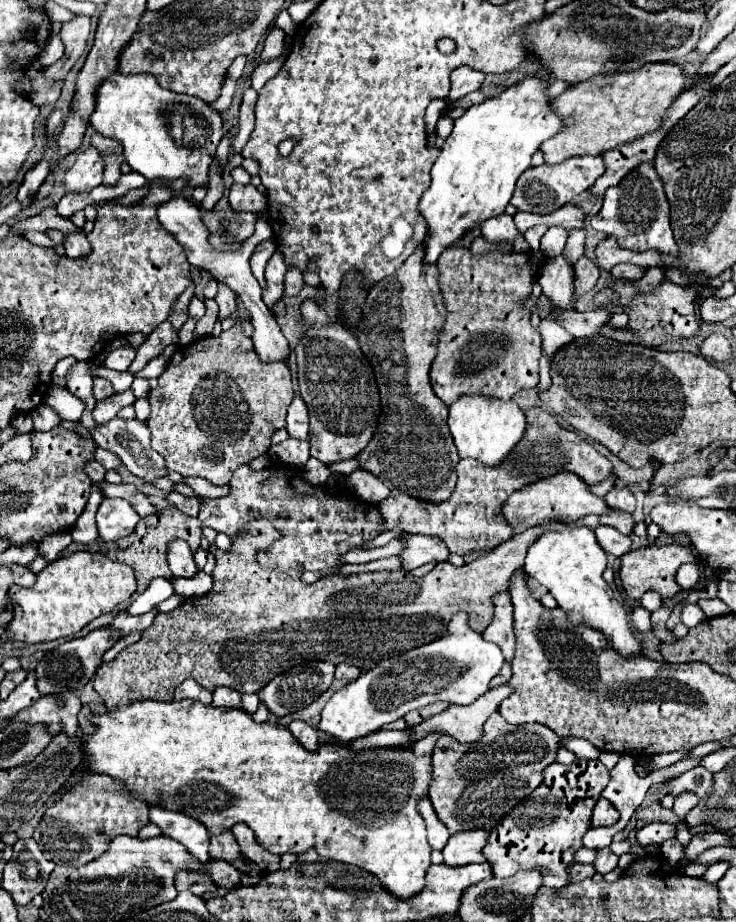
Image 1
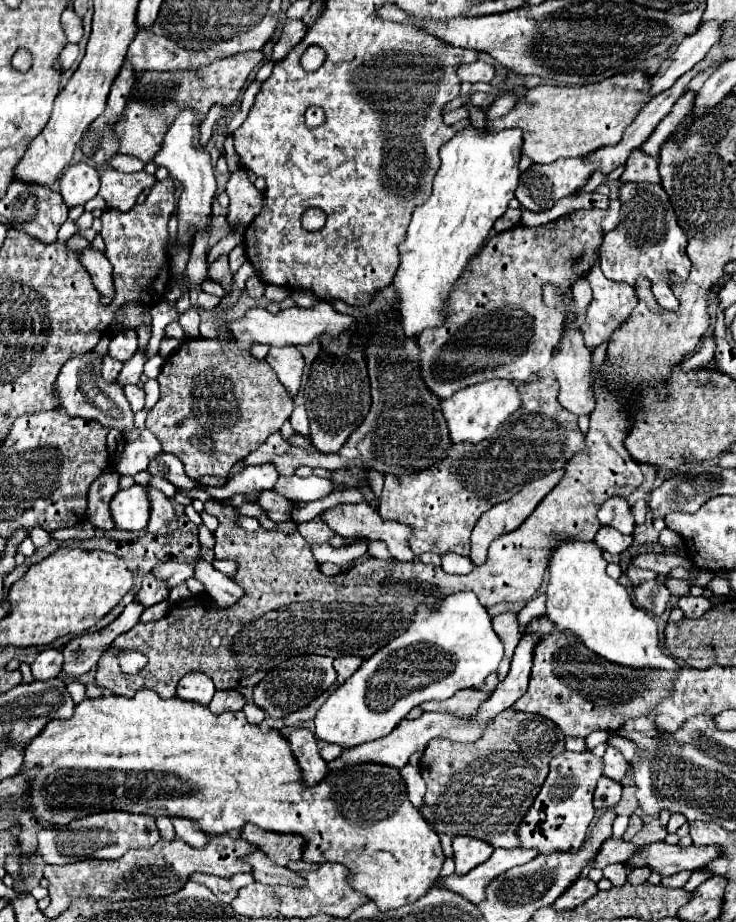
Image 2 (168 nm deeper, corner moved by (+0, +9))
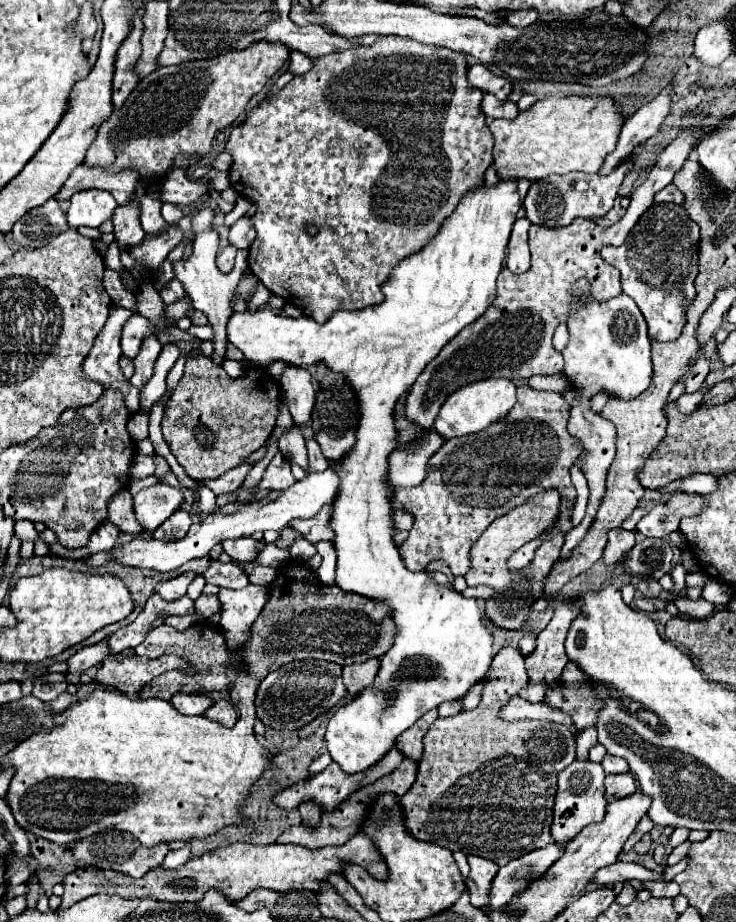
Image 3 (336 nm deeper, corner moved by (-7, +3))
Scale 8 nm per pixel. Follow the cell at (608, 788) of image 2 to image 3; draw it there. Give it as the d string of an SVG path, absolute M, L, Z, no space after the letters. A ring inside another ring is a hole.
M630 772L626 774L608 774L604 780L606 786L606 800L618 800L622 796L630 796L636 792L636 780Z

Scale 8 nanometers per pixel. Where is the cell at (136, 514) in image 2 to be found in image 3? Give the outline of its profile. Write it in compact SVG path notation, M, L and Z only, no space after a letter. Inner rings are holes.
M168 484L144 488L134 496L134 512L146 530L158 528L184 504L184 494Z

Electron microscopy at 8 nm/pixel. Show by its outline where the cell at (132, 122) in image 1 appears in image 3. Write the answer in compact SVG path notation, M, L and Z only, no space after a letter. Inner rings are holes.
M204 208L200 210L194 218L192 218L192 228L196 232L196 238L194 238L194 252L190 258L186 260L178 260L174 264L174 272L176 272L176 278L184 284L186 288L186 294L192 298L192 306L200 312L206 314L208 318L208 324L214 328L214 338L212 338L212 344L214 344L214 354L210 356L214 360L214 364L222 364L226 360L226 346L228 346L228 340L226 340L226 322L228 318L234 314L232 310L232 304L236 302L238 298L238 282L242 278L242 270L248 267L247 257L248 251L237 251L235 258L235 268L229 274L222 274L216 266L216 252L218 252L218 234L214 232L212 228L212 220L214 220L214 212L210 208Z

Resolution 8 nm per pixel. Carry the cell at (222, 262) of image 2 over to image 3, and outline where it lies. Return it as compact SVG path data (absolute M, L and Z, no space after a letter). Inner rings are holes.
M226 246L226 248L218 254L218 258L216 258L218 268L220 268L224 274L228 274L228 272L234 268L234 258L236 258L236 248L234 248L234 246Z

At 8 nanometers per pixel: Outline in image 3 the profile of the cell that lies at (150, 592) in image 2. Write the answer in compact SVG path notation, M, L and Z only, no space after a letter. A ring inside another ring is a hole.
M184 572L184 574L176 576L174 580L160 582L156 586L156 594L160 594L164 600L176 600L176 598L186 594L186 588L194 580L194 576L196 576L196 572Z

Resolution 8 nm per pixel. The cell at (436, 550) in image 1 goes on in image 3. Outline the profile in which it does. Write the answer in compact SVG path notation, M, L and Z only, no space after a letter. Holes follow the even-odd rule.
M324 506L318 512L318 516L308 520L292 520L292 524L288 526L300 532L308 542L316 544L322 540L332 540L332 530L328 528L328 520L330 520L330 506Z

